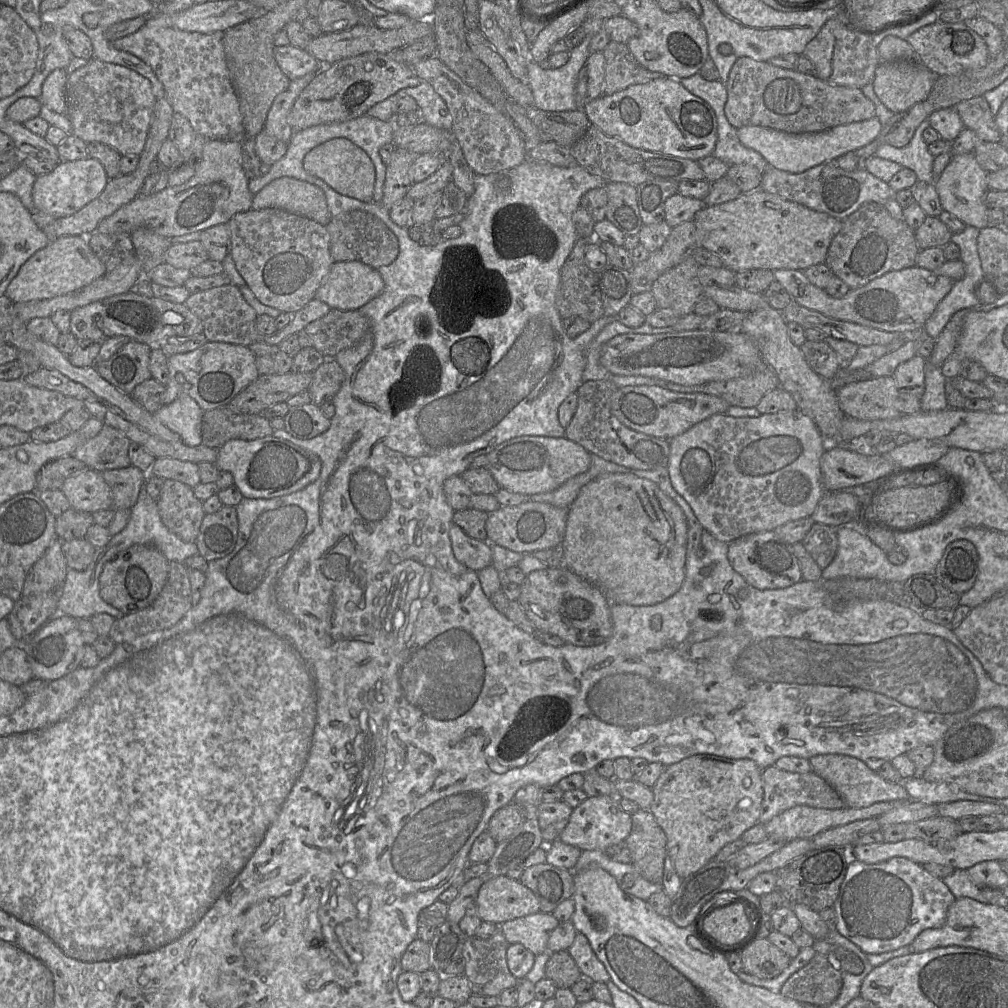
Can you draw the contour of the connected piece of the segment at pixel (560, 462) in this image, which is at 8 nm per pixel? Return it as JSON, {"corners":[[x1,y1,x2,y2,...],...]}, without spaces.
{"corners":[[520,436,510,439,488,454,487,469,501,489,531,496,551,492,568,479,586,472,591,454,566,437]]}

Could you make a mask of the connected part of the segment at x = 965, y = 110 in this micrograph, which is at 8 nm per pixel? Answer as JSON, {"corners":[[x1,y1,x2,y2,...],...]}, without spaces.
{"corners":[[982,96,962,101,954,108,964,127,973,130,981,142,1000,142,1001,133,988,102]]}

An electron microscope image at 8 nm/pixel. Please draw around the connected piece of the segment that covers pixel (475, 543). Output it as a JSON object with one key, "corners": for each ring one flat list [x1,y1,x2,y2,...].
{"corners":[[452,525,449,531,452,551,458,562,473,571,480,571,492,564,492,544,468,536,459,526]]}

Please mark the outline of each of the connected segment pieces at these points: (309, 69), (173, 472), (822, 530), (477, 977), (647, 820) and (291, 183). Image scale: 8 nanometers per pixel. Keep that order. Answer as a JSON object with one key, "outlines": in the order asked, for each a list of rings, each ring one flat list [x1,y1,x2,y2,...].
{"outlines":[[[293,45,275,46,274,57,281,71,290,79,317,73,323,65,305,49]],[[156,458,149,475,157,476,163,480,176,480,191,488,201,483,198,463,173,458]],[[814,523,802,544,823,570,836,556,838,550,837,528]],[[499,928,489,939,473,936,465,940,462,951,465,959,464,976,470,982,472,995,498,996,503,990,518,984,519,980,512,975,507,964,506,954,509,945]],[[650,810,631,815,632,827,625,845,637,872,652,883,662,883,667,837]],[[280,177,253,195,253,210,281,209,326,225,331,219,323,191,308,182]]]}

